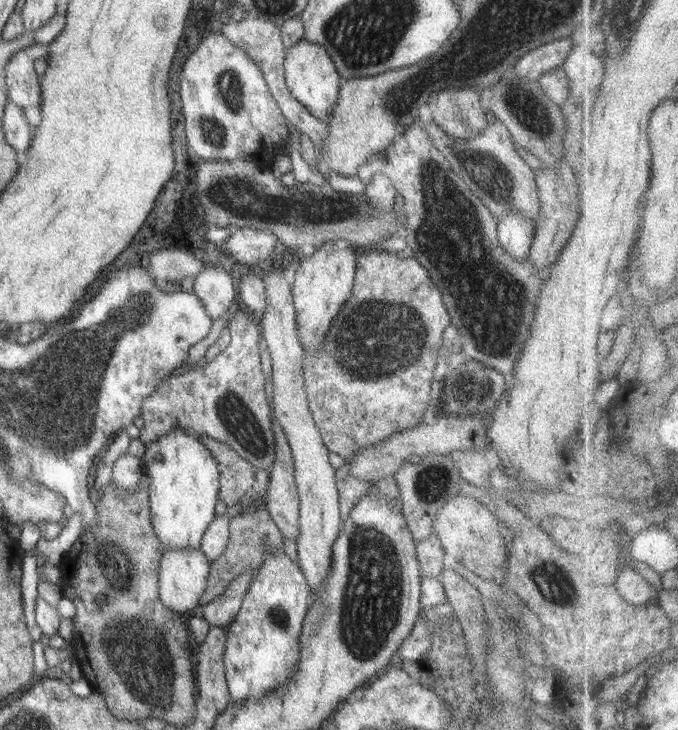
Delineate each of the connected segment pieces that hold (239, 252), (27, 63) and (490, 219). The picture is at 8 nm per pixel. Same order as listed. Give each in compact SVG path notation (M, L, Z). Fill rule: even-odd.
M233 228L230 238L218 246L226 250L226 255L244 267L257 267L257 262L275 255L278 237L270 231L258 231L256 228Z
M36 43L12 55L5 68L8 102L20 108L40 108L39 68L46 62L48 53L49 45Z
M419 119L386 150L381 150L370 163L357 170L365 185L376 173L386 175L404 198L406 243L414 253L412 257L428 268L434 284L442 292L452 316L451 324L459 332L462 352L502 374L512 374L516 358L522 354L524 342L530 336L530 322L540 288L540 278L534 276L534 268L524 268L530 262L512 260L510 254L498 246L494 216L434 146ZM468 222L476 222L476 230L468 226Z

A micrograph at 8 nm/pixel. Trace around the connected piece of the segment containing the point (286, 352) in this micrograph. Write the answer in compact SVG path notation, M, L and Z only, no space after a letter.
M281 270L275 272L268 272L262 274L261 279L264 283L264 288L266 288L266 298L267 298L267 307L265 310L265 316L260 319L260 335L266 340L266 345L268 345L268 350L270 351L270 356L272 356L272 386L274 388L274 396L272 396L272 407L275 415L275 419L279 422L279 425L283 428L285 435L287 436L288 444L290 445L293 459L295 460L295 481L297 484L297 490L300 500L300 510L299 510L299 531L300 534L295 538L295 543L297 544L297 563L300 565L300 568L303 570L304 576L308 584L311 586L312 590L312 601L313 594L317 591L317 588L327 579L327 576L330 574L330 565L332 562L332 545L334 541L339 538L340 531L340 510L339 510L339 493L337 490L337 480L335 479L336 469L330 464L329 461L329 450L324 444L323 438L321 437L319 428L315 425L315 420L313 419L313 414L310 412L307 394L305 391L305 380L303 378L303 363L304 361L304 350L301 344L301 338L298 338L298 330L296 330L296 321L294 317L295 306L293 303L292 296L292 286L288 284L285 280L285 276L281 274Z

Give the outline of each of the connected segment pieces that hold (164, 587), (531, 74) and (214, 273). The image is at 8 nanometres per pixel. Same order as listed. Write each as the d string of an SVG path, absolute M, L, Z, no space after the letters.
M200 549L165 550L160 559L159 568L159 600L161 603L166 608L182 615L198 608L207 587L210 563Z
M566 40L548 42L528 54L524 54L514 69L520 78L537 80L545 72L560 68L575 44Z
M204 268L194 280L194 294L202 301L212 320L231 314L238 301L234 280L223 268Z

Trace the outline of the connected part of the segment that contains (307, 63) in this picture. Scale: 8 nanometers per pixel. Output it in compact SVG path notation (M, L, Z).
M305 37L287 49L285 56L285 81L293 97L298 99L316 118L326 121L337 105L343 78L338 74L334 62L320 44L310 42Z

